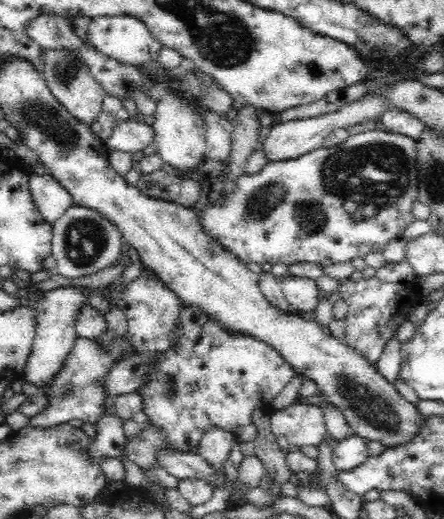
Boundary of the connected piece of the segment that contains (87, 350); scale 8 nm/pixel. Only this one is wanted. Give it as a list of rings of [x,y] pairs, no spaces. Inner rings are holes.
[[[78,336],[65,361],[65,370],[53,378],[47,390],[43,390],[50,396],[49,404],[39,414],[29,417],[29,424],[33,428],[46,429],[73,419],[95,423],[110,401],[110,397],[101,389],[101,380],[109,373],[113,363],[97,348],[95,341]]]

